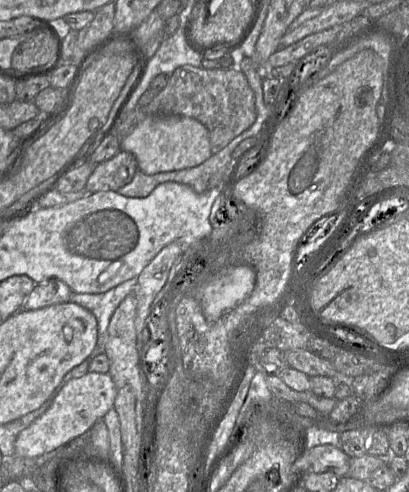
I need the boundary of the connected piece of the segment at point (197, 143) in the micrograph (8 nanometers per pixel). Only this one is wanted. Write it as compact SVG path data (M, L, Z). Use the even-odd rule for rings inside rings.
M148 116L120 142L120 150L132 153L143 173L152 175L195 167L213 153L208 129L198 120L186 116Z

